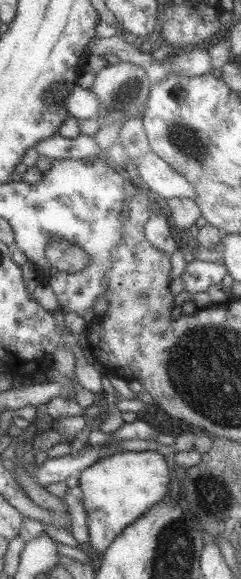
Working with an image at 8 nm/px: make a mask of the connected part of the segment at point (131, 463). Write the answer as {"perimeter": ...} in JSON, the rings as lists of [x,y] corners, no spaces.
{"perimeter":[[[153,450],[118,451],[99,458],[78,473],[78,486],[82,491],[80,503],[86,514],[89,547],[104,551],[115,536],[144,514],[154,503],[167,496],[170,461]]]}

